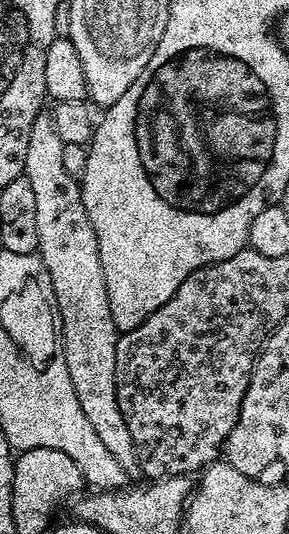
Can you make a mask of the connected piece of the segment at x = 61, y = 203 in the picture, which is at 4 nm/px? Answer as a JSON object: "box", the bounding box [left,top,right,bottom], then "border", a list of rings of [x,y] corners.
{"box":[23,112,141,480],"border":[[[41,112],[34,120],[34,128],[30,128],[30,145],[26,147],[26,164],[23,172],[23,177],[30,180],[34,191],[34,209],[38,216],[38,253],[42,262],[46,264],[46,272],[50,272],[50,284],[54,284],[54,296],[58,300],[58,312],[62,320],[66,372],[70,372],[70,384],[74,384],[74,396],[78,396],[78,405],[82,408],[86,420],[90,420],[96,435],[102,439],[102,444],[114,455],[114,460],[118,460],[128,479],[136,480],[141,477],[141,473],[134,439],[130,436],[130,428],[126,428],[126,416],[122,416],[122,408],[118,408],[116,391],[118,331],[114,324],[114,316],[110,312],[110,296],[106,292],[106,276],[102,272],[98,236],[94,236],[94,224],[90,224],[90,216],[86,216],[80,183],[74,176],[70,176],[70,172],[66,172],[64,157],[62,157],[63,147],[64,141],[62,136],[58,136],[58,128],[54,126],[51,113]]]}

